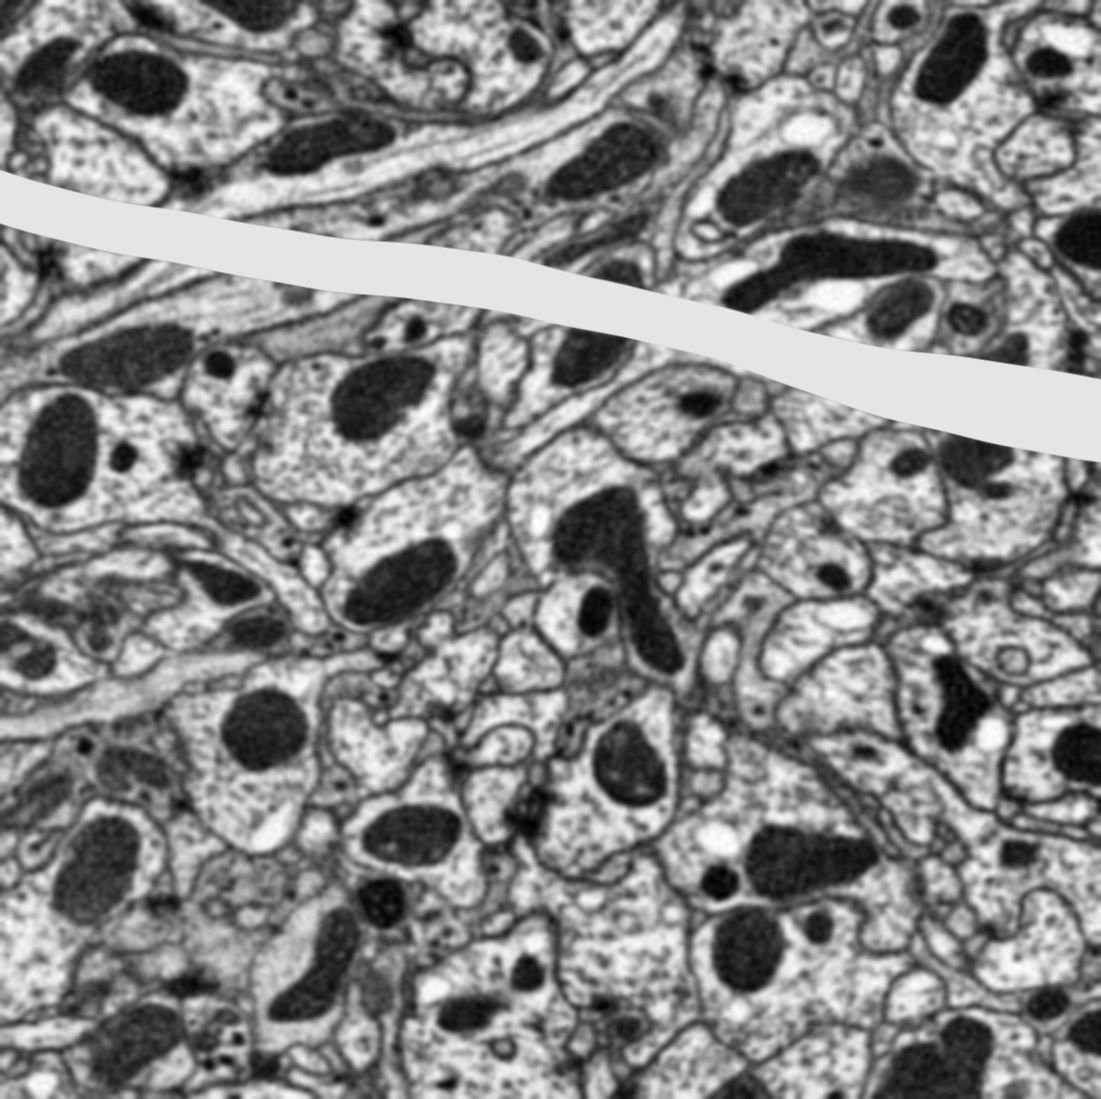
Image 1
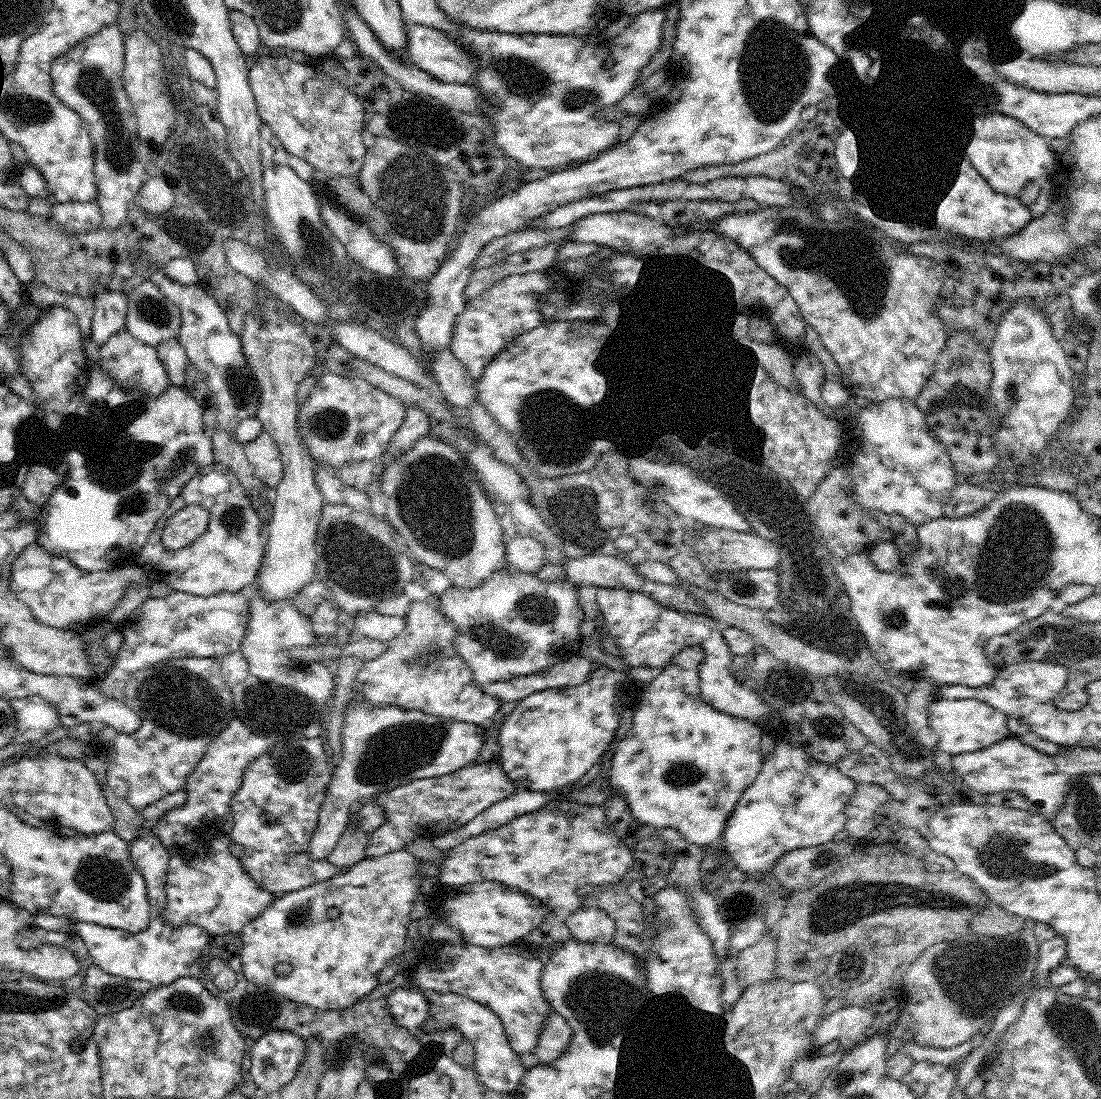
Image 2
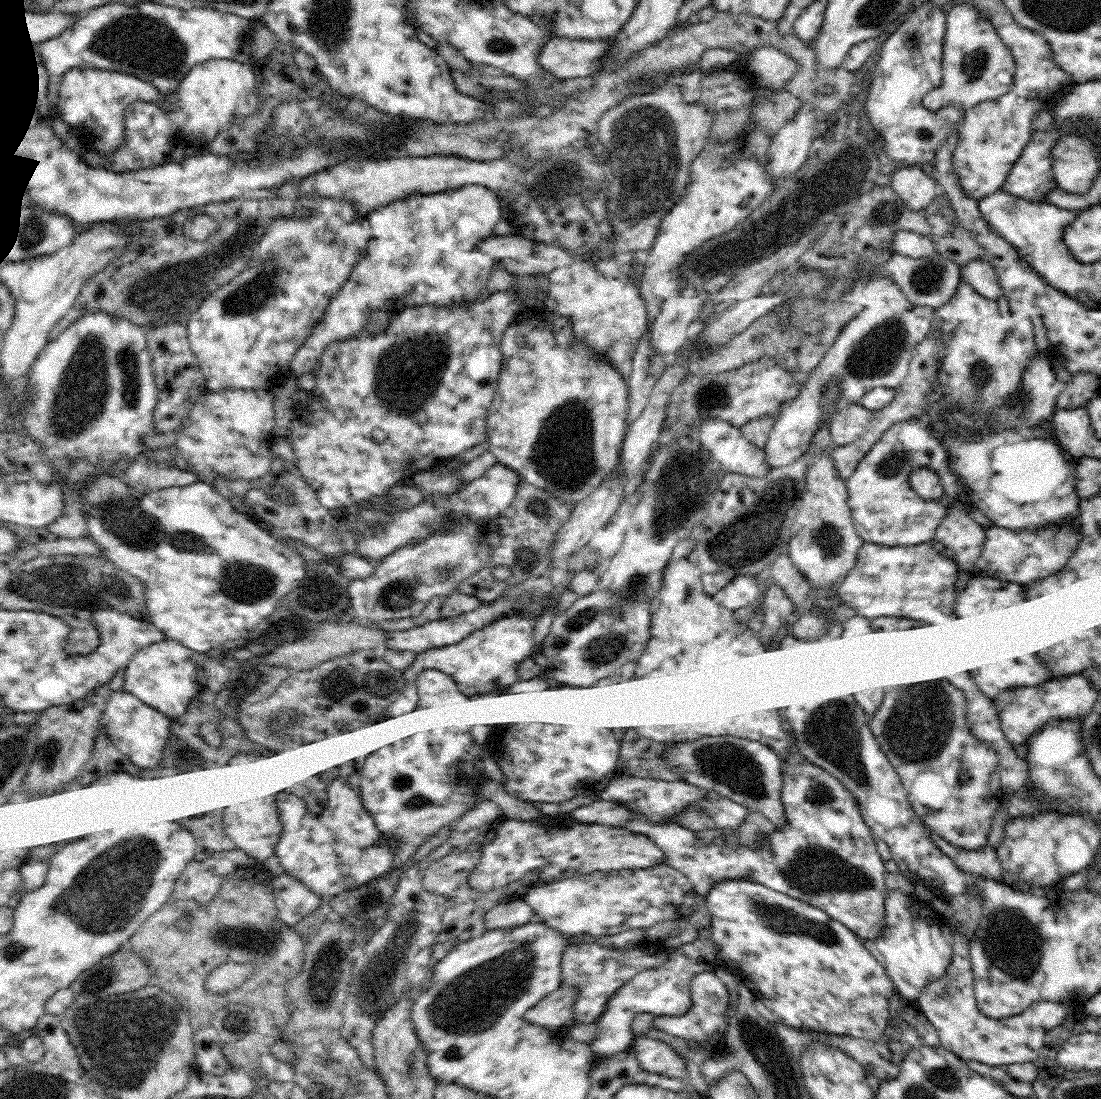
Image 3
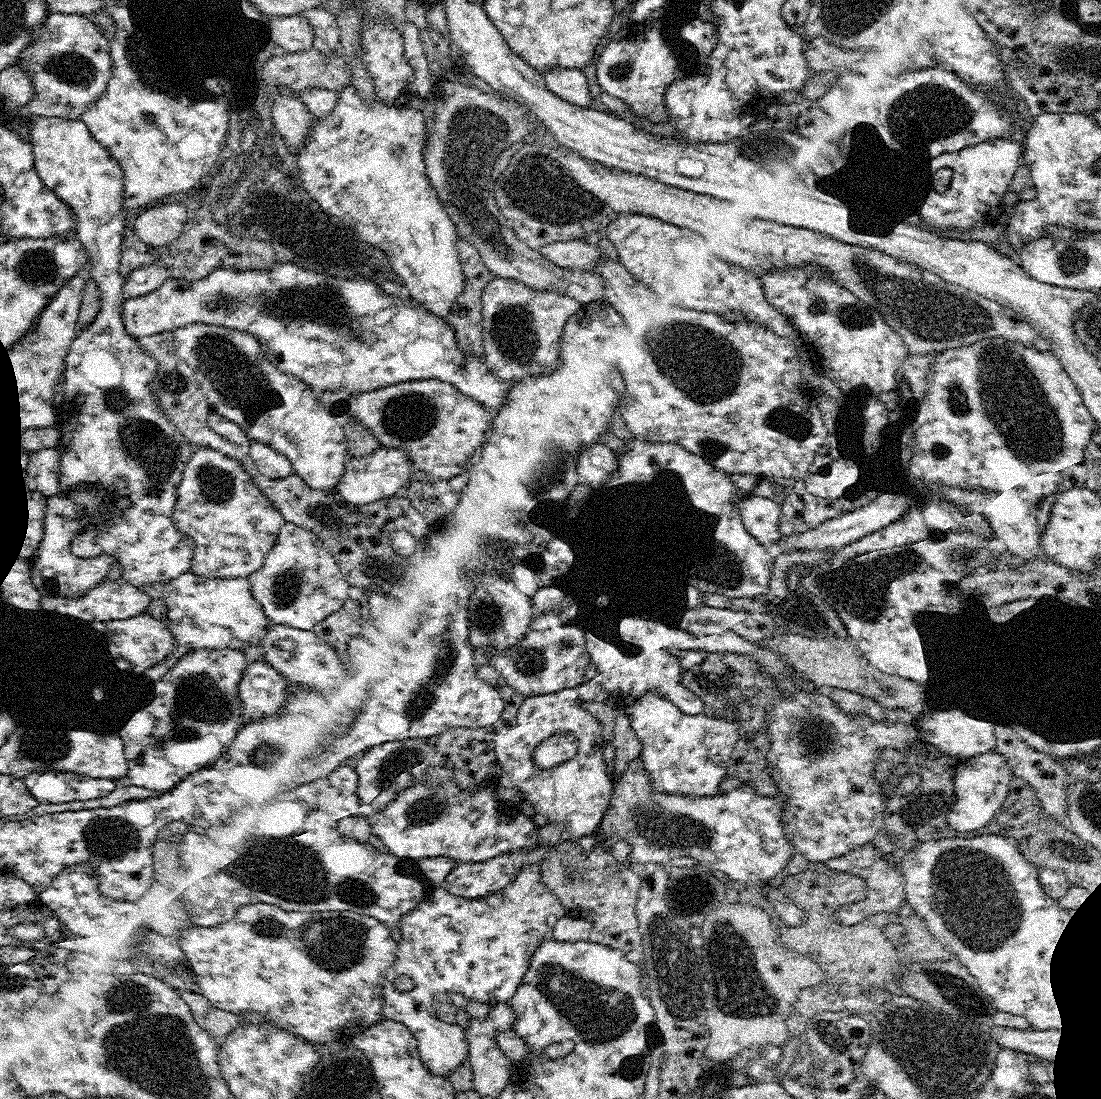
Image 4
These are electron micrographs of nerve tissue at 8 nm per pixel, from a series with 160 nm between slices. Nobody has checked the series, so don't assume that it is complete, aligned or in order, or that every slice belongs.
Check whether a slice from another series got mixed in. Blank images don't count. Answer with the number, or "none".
none

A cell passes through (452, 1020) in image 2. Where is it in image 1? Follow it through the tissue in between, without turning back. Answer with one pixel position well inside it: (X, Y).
(617, 948)

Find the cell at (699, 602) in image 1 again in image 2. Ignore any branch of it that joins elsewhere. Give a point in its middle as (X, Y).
(375, 627)

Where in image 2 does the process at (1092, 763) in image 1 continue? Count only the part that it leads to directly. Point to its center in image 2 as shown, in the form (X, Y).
(35, 717)

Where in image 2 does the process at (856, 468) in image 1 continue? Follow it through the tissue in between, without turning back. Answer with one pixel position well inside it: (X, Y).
(223, 559)

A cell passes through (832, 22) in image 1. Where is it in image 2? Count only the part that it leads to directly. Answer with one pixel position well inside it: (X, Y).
(246, 34)

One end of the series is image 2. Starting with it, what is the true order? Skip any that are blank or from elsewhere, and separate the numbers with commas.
2, 3, 4, 1

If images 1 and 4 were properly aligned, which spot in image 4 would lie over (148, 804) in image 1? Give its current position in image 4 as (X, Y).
(932, 830)

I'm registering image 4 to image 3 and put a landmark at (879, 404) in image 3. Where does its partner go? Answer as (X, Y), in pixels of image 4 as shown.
(234, 435)

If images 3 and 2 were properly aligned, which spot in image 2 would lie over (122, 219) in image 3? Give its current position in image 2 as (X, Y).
(1013, 266)

